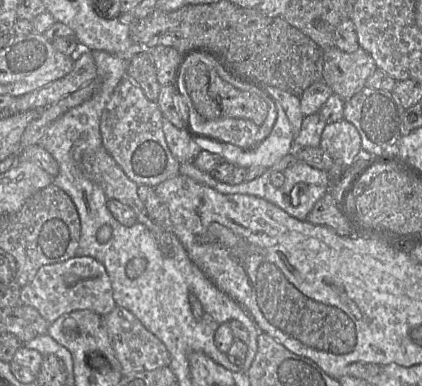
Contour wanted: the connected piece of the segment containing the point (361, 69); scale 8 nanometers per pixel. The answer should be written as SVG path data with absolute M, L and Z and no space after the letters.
M337 47L323 51L323 79L333 93L343 100L348 100L366 86L367 79L376 71L377 66L373 58L362 48L347 53Z

